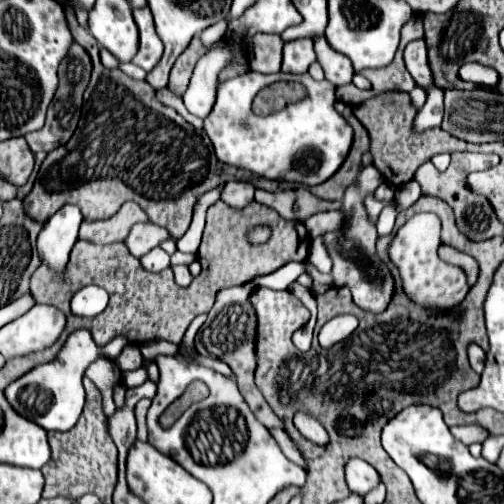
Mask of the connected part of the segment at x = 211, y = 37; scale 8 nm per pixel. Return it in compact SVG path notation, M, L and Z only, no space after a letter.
M221 21L206 28L204 33L202 33L202 41L204 41L204 45L210 45L210 43L216 43L218 39L222 39L225 35L227 24L227 21Z

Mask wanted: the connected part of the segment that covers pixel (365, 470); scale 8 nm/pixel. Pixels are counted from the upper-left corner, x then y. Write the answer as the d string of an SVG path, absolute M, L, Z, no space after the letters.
M350 459L346 465L346 483L352 493L366 497L370 491L378 487L380 475L370 463L362 459Z

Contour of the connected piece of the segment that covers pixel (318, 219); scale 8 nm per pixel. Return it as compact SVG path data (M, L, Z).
M332 211L332 213L316 213L312 217L308 217L308 221L304 221L310 237L318 237L322 233L328 231L336 231L340 229L342 223L342 211Z

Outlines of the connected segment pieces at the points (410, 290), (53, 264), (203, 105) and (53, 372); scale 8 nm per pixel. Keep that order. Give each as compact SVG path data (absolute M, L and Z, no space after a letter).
M433 213L415 214L400 231L396 233L392 247L390 247L390 259L400 269L404 291L408 297L420 305L428 307L440 307L440 309L452 309L456 307L468 293L466 275L462 269L444 263L438 257L440 241L441 222Z
M64 205L46 221L46 227L38 237L38 251L42 261L48 263L52 271L60 271L66 267L70 249L78 241L82 219L84 217L76 205Z
M212 49L198 61L184 95L184 105L192 115L200 119L206 119L210 115L216 101L216 77L230 59L232 53L222 53L222 49Z
M86 329L74 331L52 363L40 365L40 367L32 369L30 373L22 375L20 379L16 379L14 383L10 383L4 389L4 395L16 413L34 421L36 425L42 425L42 429L68 431L76 425L76 421L80 419L80 413L84 409L86 393L82 387L82 377L84 377L86 367L90 363L94 363L100 357L100 353L110 357L110 359L116 359L128 343L130 341L126 337L114 337L106 347L100 349L100 347L96 347L96 343L92 341L92 337Z

